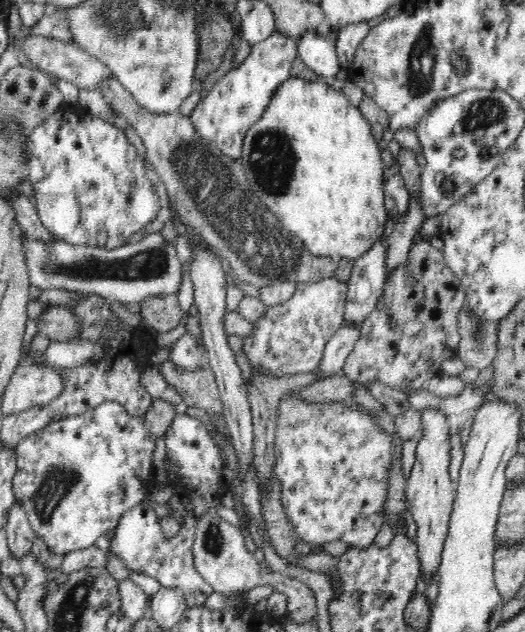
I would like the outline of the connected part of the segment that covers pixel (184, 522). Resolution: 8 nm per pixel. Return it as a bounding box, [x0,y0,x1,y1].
[110,502,213,608]

